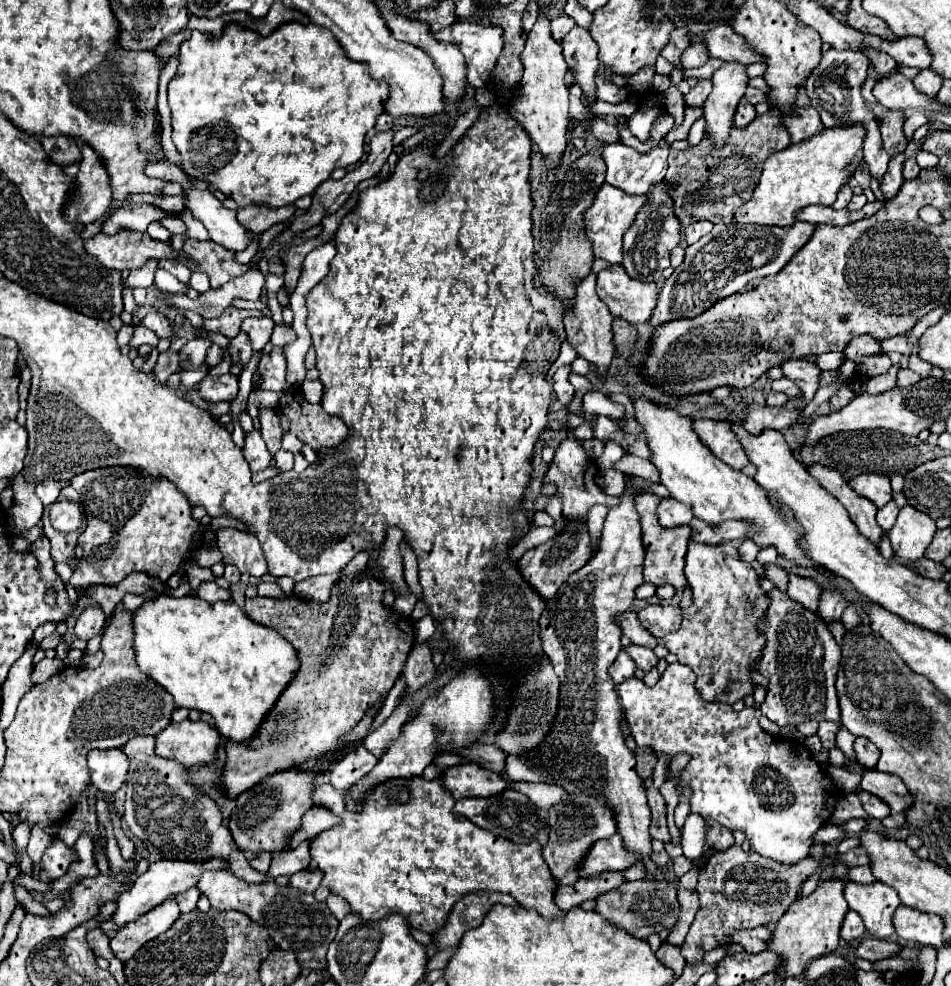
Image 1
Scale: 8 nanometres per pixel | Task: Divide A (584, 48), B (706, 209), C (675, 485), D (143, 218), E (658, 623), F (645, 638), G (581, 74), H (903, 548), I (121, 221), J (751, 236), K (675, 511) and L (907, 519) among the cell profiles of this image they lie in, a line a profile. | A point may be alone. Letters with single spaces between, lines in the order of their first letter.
A G
B
C
D I
E
F
H L
J
K

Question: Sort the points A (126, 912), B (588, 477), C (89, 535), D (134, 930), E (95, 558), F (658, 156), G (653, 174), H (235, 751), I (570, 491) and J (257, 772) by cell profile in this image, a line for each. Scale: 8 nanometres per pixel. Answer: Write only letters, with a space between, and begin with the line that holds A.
A
B I
C E
D
F G
H J

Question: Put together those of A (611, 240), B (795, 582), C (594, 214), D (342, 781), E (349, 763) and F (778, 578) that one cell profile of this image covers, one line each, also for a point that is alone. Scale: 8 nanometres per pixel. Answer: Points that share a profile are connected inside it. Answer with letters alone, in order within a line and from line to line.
A C
B
D E
F

